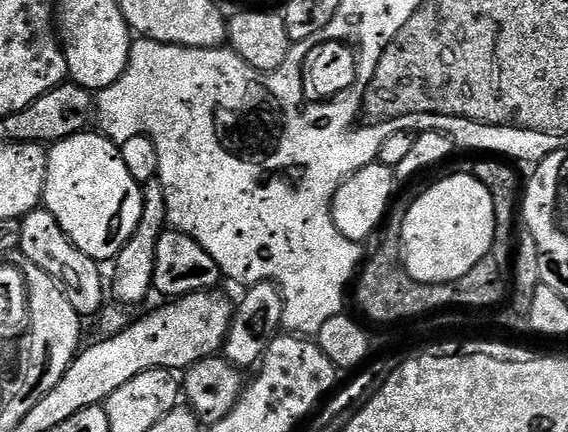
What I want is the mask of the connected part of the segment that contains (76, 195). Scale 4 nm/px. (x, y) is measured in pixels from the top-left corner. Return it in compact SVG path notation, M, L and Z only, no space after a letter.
M80 133L62 139L48 150L42 206L57 217L57 225L68 235L71 243L81 249L81 253L96 261L111 261L133 237L141 221L143 189L137 180L129 177L129 169L125 169L125 161L121 161L119 156L119 147L102 133L91 134Z

